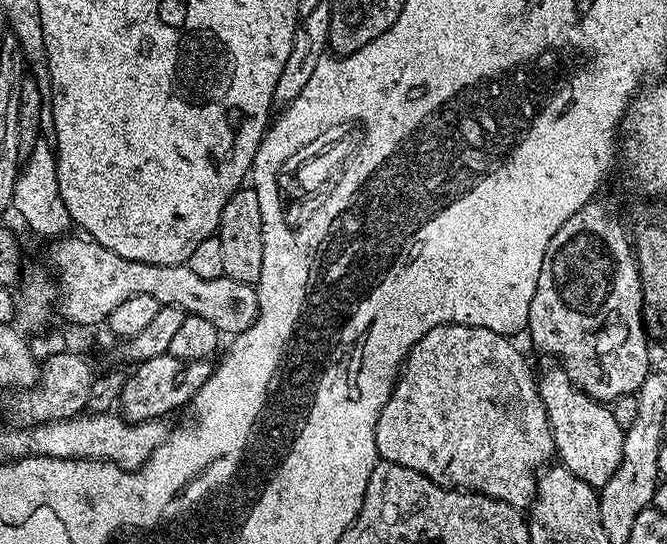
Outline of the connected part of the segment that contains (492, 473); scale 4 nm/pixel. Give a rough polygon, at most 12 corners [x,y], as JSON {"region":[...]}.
{"region":[[509,337],[417,340],[379,459],[527,509],[557,449]]}

